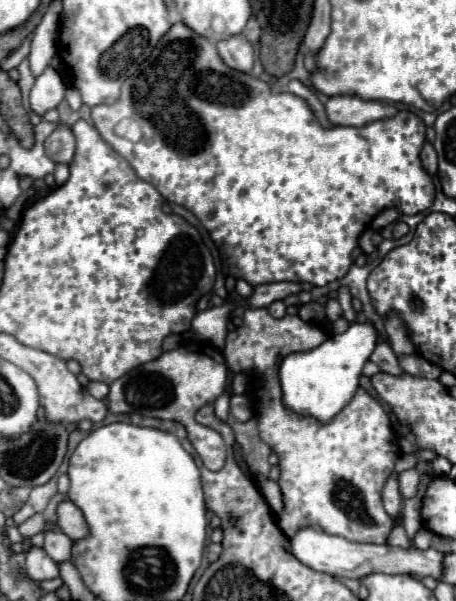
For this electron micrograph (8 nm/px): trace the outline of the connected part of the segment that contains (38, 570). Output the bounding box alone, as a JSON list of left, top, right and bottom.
[25,548,59,582]

